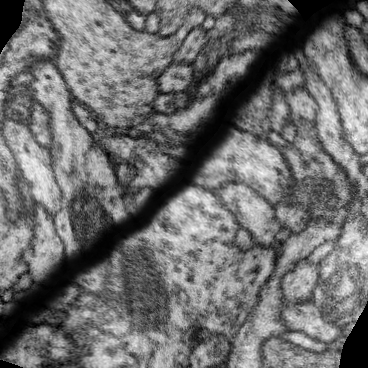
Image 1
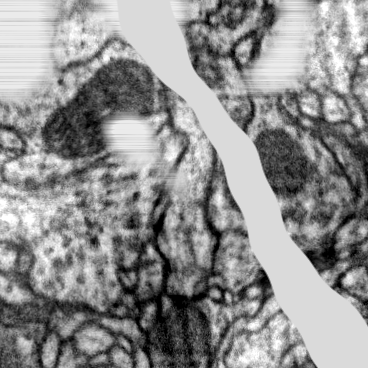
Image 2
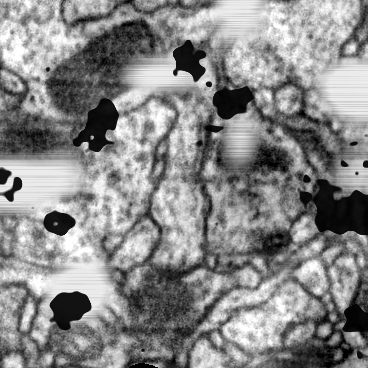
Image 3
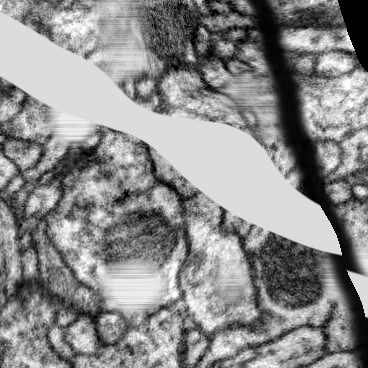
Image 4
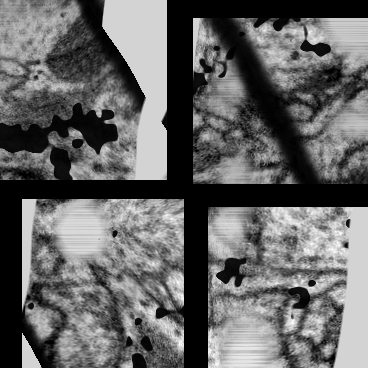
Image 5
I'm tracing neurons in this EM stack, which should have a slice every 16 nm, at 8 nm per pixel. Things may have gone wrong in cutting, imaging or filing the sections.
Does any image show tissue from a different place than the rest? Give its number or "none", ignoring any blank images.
none

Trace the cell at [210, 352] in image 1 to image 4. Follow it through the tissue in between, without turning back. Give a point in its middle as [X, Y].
[335, 64]

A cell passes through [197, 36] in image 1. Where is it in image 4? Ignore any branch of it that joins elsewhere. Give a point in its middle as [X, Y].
[80, 333]

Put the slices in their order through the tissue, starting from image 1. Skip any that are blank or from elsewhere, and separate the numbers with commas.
1, 3, 5, 2, 4

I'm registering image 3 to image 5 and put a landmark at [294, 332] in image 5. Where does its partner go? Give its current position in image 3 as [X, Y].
[27, 331]

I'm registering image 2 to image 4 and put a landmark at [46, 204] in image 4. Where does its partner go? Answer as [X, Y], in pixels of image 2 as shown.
[353, 223]

